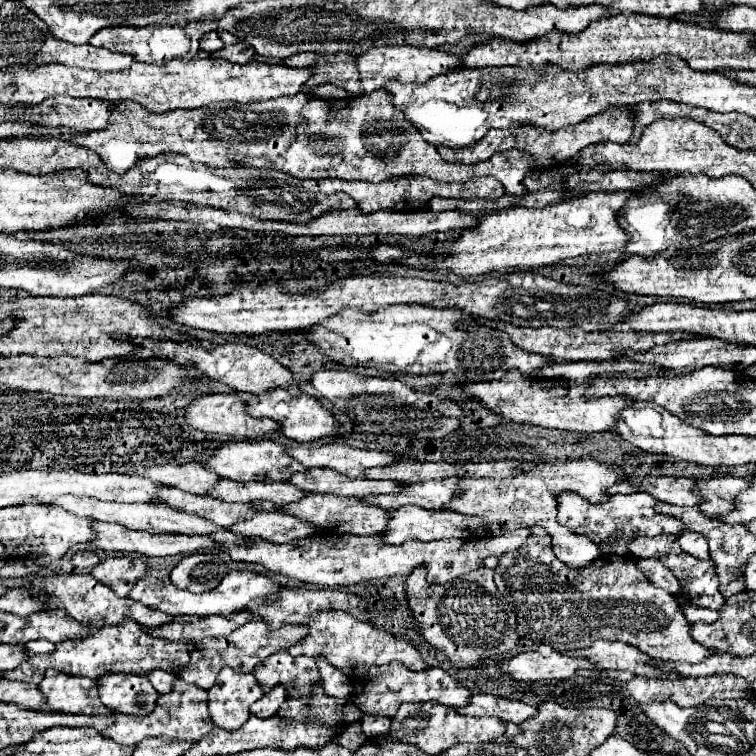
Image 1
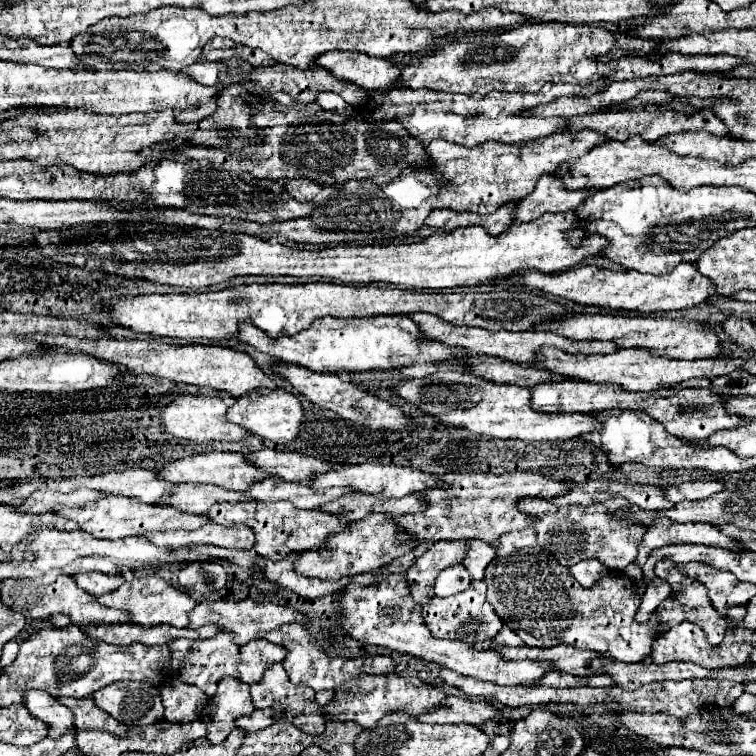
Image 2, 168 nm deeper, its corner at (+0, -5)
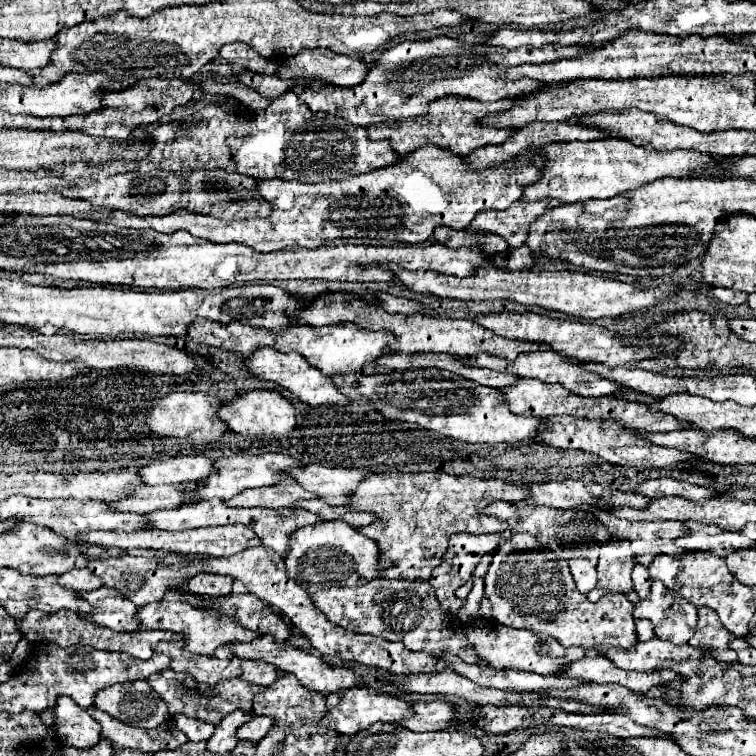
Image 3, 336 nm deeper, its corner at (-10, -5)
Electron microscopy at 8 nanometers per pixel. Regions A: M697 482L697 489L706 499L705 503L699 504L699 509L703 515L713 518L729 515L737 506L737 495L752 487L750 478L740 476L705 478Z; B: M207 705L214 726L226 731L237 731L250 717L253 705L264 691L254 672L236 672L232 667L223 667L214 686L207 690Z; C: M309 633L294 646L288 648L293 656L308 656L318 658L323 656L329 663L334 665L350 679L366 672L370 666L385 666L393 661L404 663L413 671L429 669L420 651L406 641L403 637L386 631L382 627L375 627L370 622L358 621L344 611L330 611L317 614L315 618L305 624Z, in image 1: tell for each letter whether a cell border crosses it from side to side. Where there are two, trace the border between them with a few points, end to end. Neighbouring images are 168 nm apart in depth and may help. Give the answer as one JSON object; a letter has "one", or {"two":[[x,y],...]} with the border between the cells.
{"A":"one","B":"one","C":"one"}

